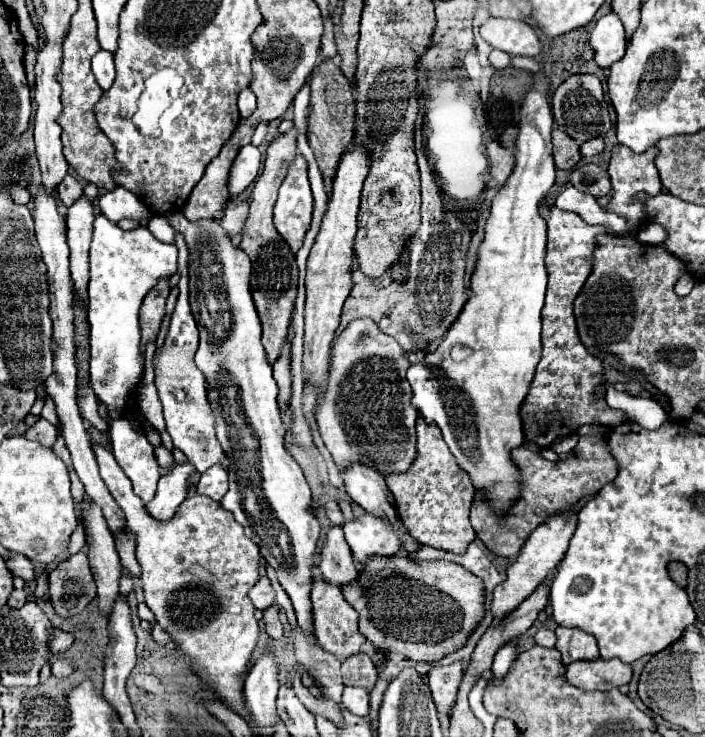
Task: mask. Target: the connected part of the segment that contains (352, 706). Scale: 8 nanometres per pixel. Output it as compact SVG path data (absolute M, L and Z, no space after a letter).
M345 687L345 691L343 691L343 707L347 707L355 715L367 717L369 691L365 687Z

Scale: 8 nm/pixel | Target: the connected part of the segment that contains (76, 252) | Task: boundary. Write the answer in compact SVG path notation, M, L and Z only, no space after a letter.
M81 195L71 207L67 207L67 243L71 249L71 277L77 295L87 301L87 281L89 281L89 243L93 231L93 205Z

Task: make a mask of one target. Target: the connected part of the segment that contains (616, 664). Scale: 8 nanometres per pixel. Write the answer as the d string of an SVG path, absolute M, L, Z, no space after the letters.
M595 659L595 661L573 661L565 667L565 679L585 691L607 691L621 687L631 681L631 665L621 663L619 659Z

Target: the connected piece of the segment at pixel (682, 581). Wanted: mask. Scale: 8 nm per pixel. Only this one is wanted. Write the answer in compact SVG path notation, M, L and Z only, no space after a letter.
M671 561L667 565L667 571L669 571L669 577L679 585L679 587L685 587L687 585L687 567L679 561Z

